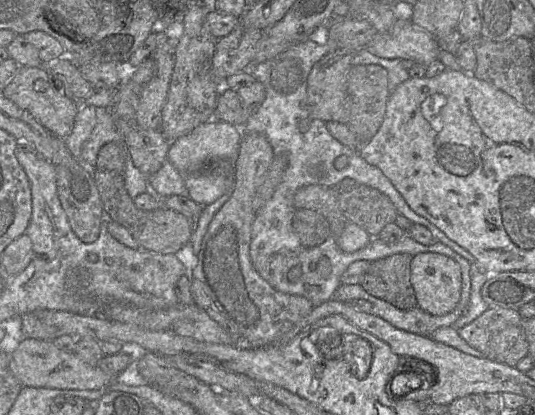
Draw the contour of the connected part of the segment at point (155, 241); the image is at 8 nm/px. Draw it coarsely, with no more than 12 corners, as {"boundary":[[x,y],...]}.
{"boundary":[[100,149],[94,180],[106,215],[140,248],[176,254],[195,219],[138,209],[125,185],[126,150]]}

